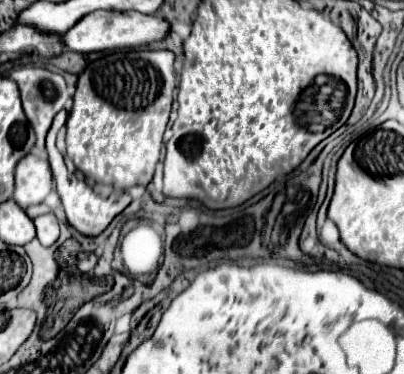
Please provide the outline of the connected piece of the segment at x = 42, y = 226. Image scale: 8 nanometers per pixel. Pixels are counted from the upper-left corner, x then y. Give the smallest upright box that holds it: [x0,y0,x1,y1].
[35,213,59,247]

